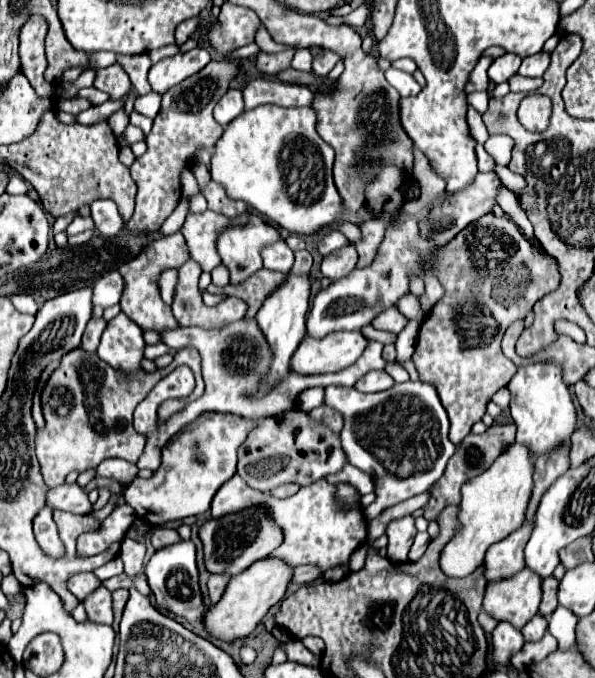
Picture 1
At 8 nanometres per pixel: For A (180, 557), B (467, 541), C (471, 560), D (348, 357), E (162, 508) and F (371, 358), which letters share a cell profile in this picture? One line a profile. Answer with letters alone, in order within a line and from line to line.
A
B C
D
E
F

